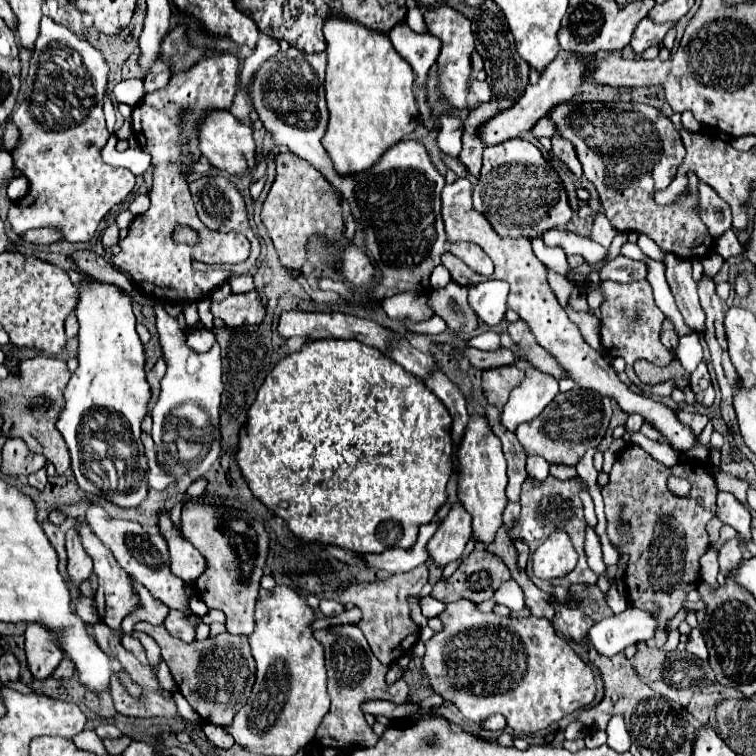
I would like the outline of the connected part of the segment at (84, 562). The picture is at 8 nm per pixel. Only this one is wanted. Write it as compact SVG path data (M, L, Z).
M71 527L65 533L65 539L67 539L67 555L69 555L67 571L69 571L71 579L73 579L73 583L81 585L91 575L91 571L93 571L93 559L83 549L79 533L77 533L75 527Z

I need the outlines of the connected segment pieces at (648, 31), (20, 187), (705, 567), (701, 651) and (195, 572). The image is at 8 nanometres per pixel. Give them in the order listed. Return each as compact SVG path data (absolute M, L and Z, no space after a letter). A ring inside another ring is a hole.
M645 17L645 19L637 25L637 29L635 29L635 33L633 33L633 39L631 39L633 51L635 51L637 55L641 55L645 49L649 49L649 47L653 47L653 45L661 45L665 33L667 33L671 27L673 27L673 23L657 25L657 23L653 23L651 19Z
M23 175L11 179L11 183L7 185L7 195L9 195L11 201L17 201L17 199L25 197L27 191L29 191L29 181Z
M712 546L707 548L707 551L700 559L700 573L703 573L703 580L708 581L712 589L718 586L717 576L719 574L719 563L717 560L717 552Z
M691 629L689 641L687 641L687 653L707 661L707 647L705 647L705 641L703 641L703 635L699 629Z
M169 511L157 513L157 525L161 537L165 537L171 553L171 571L185 583L195 583L207 569L205 557L181 535L181 527L171 521Z

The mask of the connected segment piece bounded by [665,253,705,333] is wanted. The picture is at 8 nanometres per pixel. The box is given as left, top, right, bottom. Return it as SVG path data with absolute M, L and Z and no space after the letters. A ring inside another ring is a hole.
M669 253L665 257L665 265L667 265L665 271L667 283L673 291L673 297L687 327L695 333L705 333L705 311L699 305L697 283L691 277L691 261Z

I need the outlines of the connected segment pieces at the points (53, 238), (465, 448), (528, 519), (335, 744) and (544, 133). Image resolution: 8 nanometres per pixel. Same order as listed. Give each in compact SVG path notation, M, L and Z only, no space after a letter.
M43 227L43 229L31 229L31 231L25 231L21 235L23 241L27 243L33 243L33 245L51 245L51 243L57 243L61 241L61 231L55 229L55 227Z
M471 415L461 445L457 447L459 473L457 473L457 495L467 513L473 517L473 539L493 541L493 535L503 525L501 515L507 505L507 461L501 451L501 441L495 437L485 415Z
M551 475L545 481L535 481L535 479L529 477L523 483L523 489L521 489L521 517L517 519L515 527L509 531L509 537L525 541L529 545L531 553L533 553L541 545L541 541L545 541L545 537L551 535L553 531L559 531L559 529L567 531L569 537L573 539L573 545L575 545L577 553L579 553L579 563L577 563L577 569L575 569L575 583L595 585L597 575L593 575L593 571L589 571L587 557L585 557L585 551L583 551L587 521L583 517L583 503L579 499L581 489L589 491L589 485L579 477L571 479L571 481L559 481Z
M341 625L341 627L327 627L319 629L317 639L321 639L325 647L325 665L327 665L327 675L329 675L329 695L331 695L331 709L323 717L315 739L333 749L349 749L353 745L357 747L371 747L377 743L377 735L373 729L365 723L361 703L369 699L385 699L393 703L405 703L409 687L405 679L399 679L395 683L387 683L385 675L389 671L387 665L379 663L379 659L371 653L369 643L361 629L357 625Z
M544 117L537 122L537 124L532 128L531 132L536 138L551 138L557 134L557 128L548 117Z

